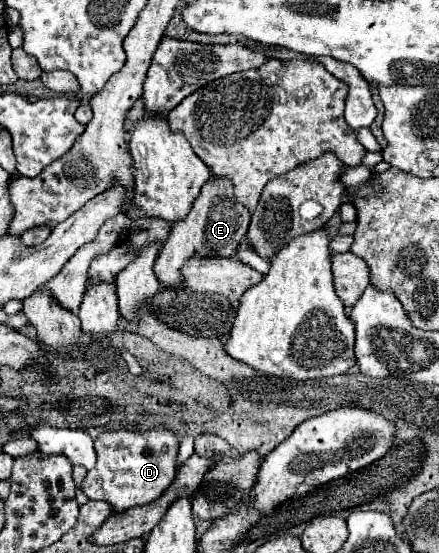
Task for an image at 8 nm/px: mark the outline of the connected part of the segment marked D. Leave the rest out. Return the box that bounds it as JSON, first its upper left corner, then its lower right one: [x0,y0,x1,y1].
[80,427,178,513]

